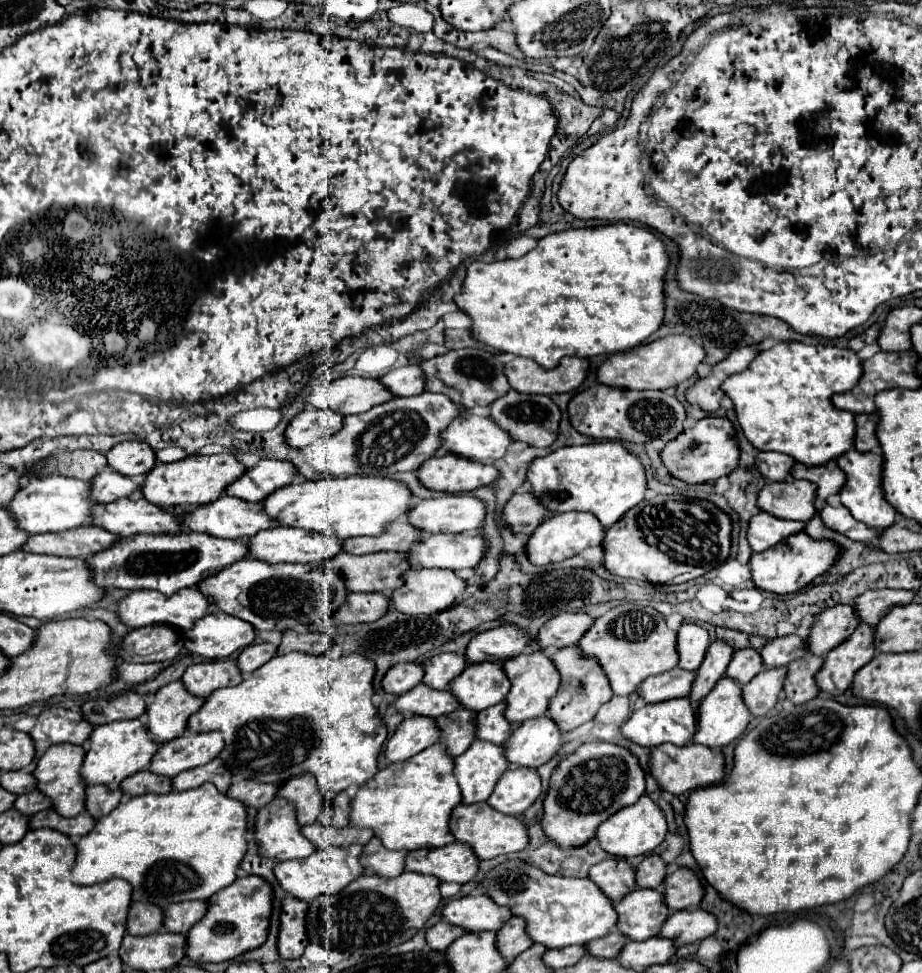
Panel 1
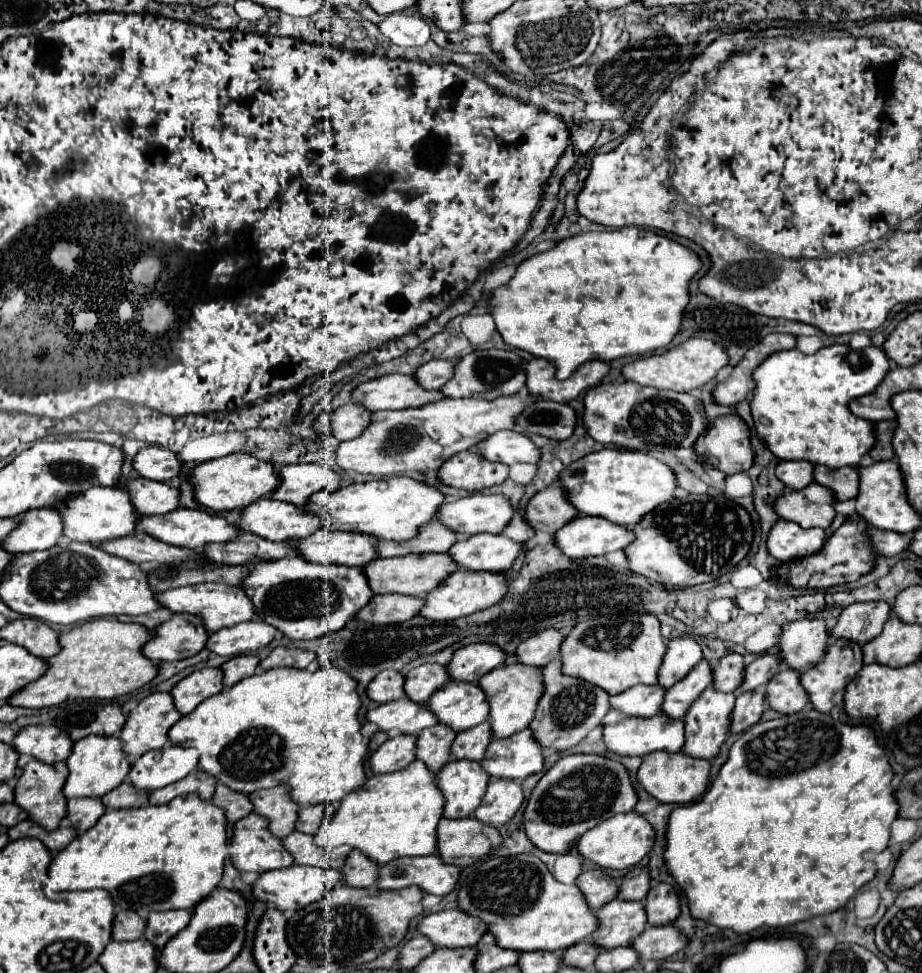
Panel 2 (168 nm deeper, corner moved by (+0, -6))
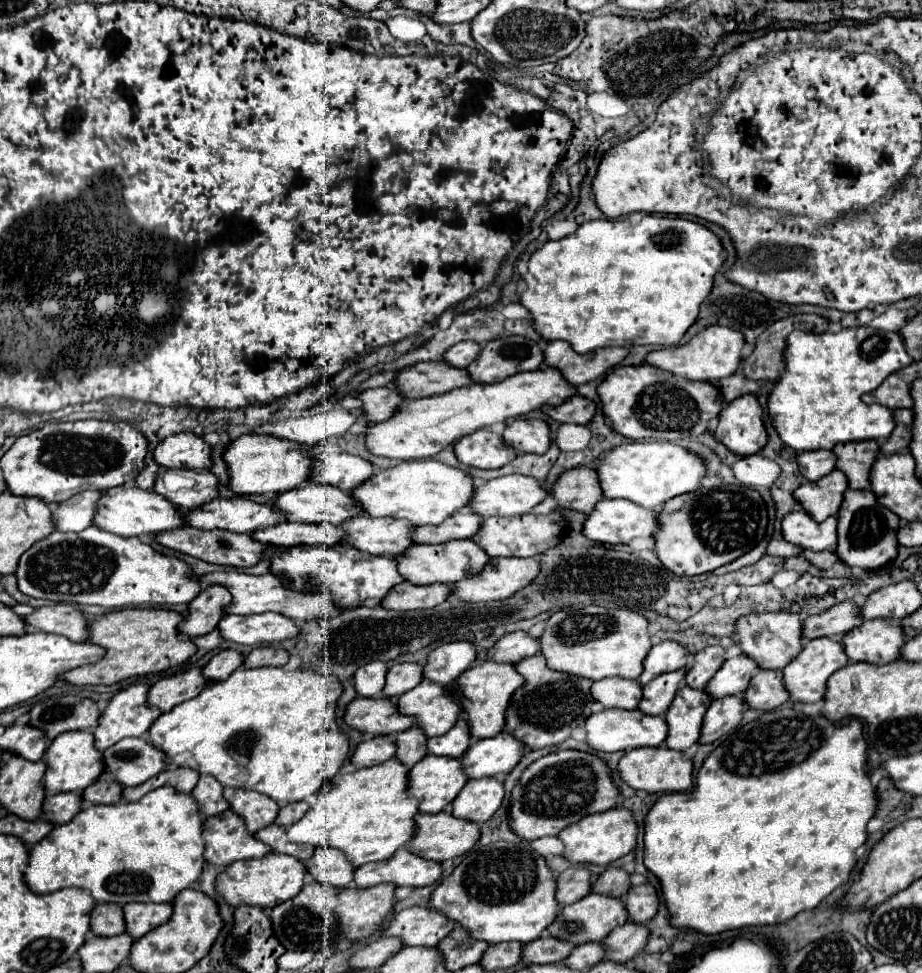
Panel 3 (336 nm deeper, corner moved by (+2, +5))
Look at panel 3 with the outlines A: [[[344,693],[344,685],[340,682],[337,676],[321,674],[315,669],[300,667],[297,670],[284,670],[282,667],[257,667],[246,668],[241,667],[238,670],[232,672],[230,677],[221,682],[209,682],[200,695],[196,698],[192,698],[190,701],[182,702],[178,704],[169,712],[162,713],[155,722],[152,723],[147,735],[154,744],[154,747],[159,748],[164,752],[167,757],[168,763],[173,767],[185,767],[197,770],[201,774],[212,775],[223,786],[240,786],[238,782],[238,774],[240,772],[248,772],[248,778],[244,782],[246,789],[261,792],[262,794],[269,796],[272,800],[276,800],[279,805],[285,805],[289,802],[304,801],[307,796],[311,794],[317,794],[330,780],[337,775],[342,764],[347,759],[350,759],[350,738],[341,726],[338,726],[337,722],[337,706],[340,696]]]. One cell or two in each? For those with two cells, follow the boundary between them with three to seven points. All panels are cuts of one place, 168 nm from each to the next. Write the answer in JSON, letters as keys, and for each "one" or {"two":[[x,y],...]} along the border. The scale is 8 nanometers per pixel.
{"A":"one"}

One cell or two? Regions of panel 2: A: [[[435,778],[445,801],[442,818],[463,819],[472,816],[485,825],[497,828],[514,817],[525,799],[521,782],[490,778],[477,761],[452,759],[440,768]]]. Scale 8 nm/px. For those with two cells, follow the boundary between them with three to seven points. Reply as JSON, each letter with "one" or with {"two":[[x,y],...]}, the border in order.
{"A":{"two":[[490,778],[484,795],[470,815]]}}

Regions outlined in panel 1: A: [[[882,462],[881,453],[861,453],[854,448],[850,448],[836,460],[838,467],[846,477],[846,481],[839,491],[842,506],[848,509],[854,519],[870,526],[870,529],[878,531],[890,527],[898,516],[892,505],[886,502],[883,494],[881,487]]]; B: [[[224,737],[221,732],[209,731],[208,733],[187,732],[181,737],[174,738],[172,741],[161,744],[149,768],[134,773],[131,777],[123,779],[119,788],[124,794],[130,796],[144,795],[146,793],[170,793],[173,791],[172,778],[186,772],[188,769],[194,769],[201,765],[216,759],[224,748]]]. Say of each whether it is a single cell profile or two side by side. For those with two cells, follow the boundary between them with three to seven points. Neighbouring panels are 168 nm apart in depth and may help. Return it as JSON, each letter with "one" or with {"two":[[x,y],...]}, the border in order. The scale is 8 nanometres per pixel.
{"A":"one","B":{"two":[[148,770],[160,775],[171,778]]}}

